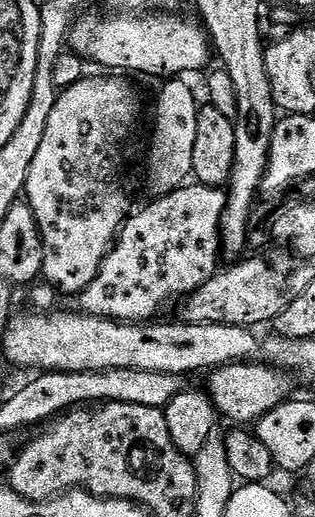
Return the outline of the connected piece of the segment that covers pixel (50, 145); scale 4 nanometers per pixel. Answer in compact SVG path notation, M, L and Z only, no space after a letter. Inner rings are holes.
M117 74L86 75L75 86L60 89L55 110L47 122L43 142L35 153L35 162L27 174L24 199L39 222L43 238L43 276L58 293L79 294L99 274L107 254L131 215L129 196L121 185L121 147L133 132L141 116L141 96L132 79Z

